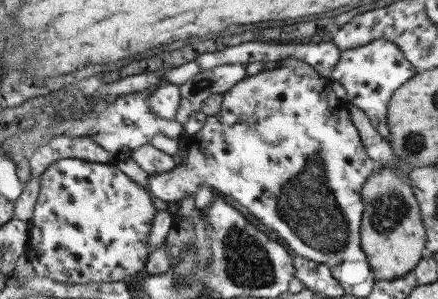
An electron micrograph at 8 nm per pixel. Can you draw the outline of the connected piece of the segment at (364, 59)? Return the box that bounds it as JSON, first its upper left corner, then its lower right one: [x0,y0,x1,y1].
[334,39,417,140]

